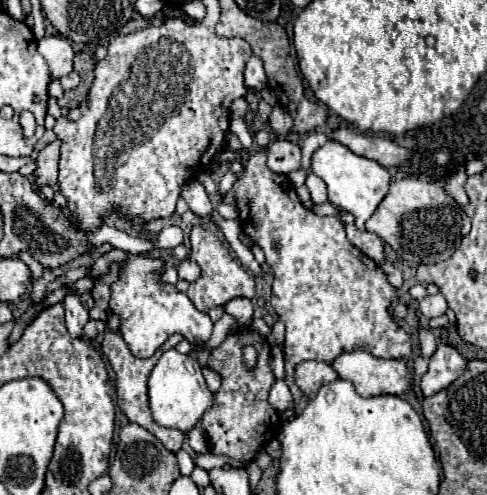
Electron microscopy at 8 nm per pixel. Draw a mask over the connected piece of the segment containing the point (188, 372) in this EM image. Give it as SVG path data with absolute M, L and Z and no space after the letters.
M171 348L159 358L157 366L149 376L149 406L153 412L153 420L159 426L175 428L183 434L189 434L203 418L203 414L213 406L213 402L215 394L207 388L201 374L201 364L195 356L179 354L175 348Z

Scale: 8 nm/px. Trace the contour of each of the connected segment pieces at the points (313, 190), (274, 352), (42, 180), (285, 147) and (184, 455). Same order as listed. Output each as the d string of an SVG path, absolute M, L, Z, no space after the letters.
M307 168L305 172L307 172L305 186L309 188L311 200L313 200L315 204L327 204L329 198L327 198L327 186L325 186L325 182L323 182L319 176L315 176L315 174L311 172L311 168Z
M281 345L275 346L271 350L271 369L276 379L285 378L284 353Z
M61 140L51 142L45 146L37 156L37 170L35 170L35 184L39 188L43 186L55 186L57 184L57 166L59 166L59 146Z
M277 138L273 144L267 146L267 168L277 174L299 170L301 168L299 146L285 138Z
M183 449L177 452L177 464L179 472L181 472L181 474L185 474L185 476L189 476L189 474L193 472L193 468L195 468L195 462L193 462L191 454L189 454L187 450Z

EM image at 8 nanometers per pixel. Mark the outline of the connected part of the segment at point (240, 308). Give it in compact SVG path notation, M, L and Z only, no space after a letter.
M237 298L225 304L225 312L237 320L241 328L249 328L253 324L253 304L247 298Z

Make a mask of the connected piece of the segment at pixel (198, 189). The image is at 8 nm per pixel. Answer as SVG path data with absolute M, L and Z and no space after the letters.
M189 180L183 188L183 198L189 204L189 210L193 210L197 216L209 216L213 214L213 204L205 192L205 188L197 180Z

